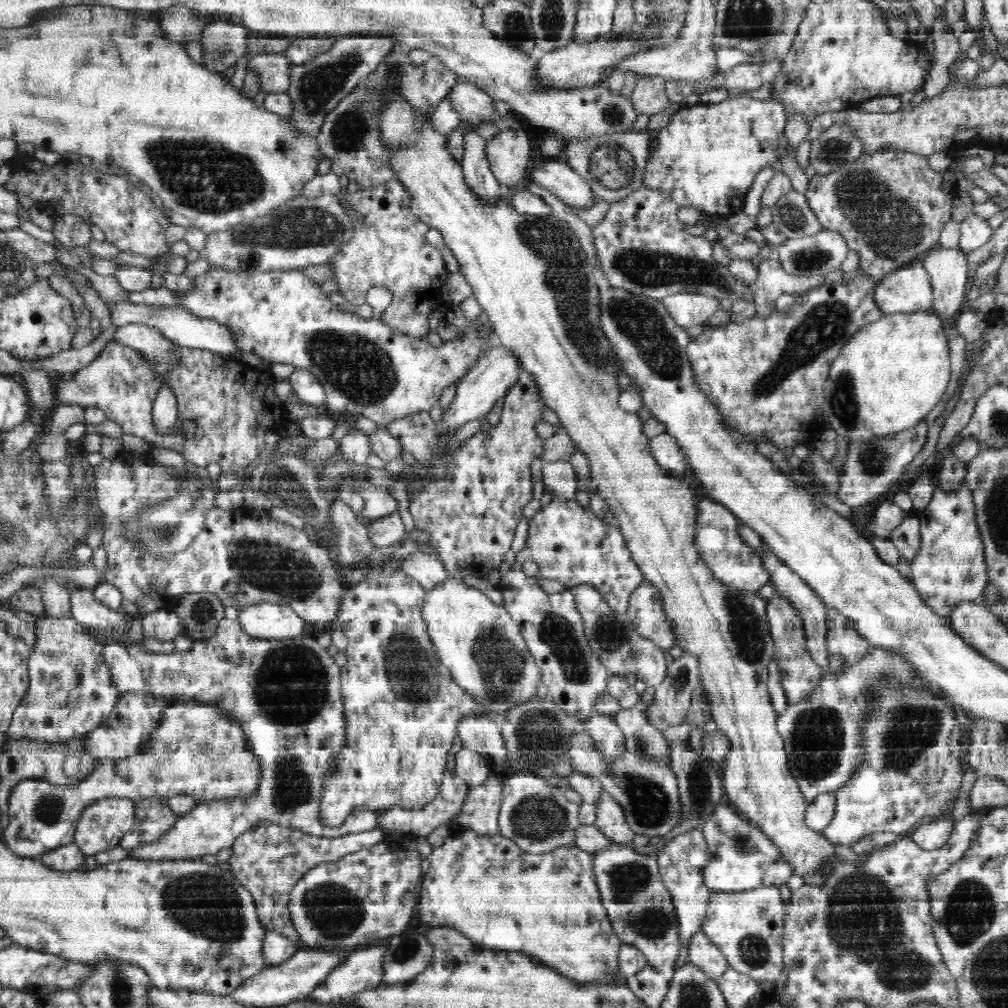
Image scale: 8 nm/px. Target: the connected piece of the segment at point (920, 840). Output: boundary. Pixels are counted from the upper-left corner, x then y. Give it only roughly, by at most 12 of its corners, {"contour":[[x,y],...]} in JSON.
{"contour":[[952,813],[909,833],[920,849],[940,849],[954,828]]}

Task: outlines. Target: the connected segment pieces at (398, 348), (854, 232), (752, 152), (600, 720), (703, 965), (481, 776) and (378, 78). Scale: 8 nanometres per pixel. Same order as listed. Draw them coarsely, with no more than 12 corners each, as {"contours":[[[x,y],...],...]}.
{"contours":[[[210,266],[178,306],[319,379],[330,410],[430,412],[494,331],[433,346],[304,271]],[[928,155],[809,180],[824,230],[878,281],[938,246],[958,194]],[[682,108],[643,184],[727,220],[777,162],[787,112]],[[593,714],[582,726],[606,759],[626,751],[613,716]],[[703,930],[691,936],[687,962],[716,980],[729,967]],[[463,748],[454,773],[469,787],[489,779],[491,763]],[[399,47],[328,114],[316,138],[332,172],[394,177],[379,138],[390,96],[430,119],[460,76]]]}

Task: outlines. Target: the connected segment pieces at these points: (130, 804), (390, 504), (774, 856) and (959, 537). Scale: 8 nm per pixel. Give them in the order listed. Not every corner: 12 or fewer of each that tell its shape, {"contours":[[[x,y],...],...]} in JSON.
{"contours":[[[104,798],[84,809],[74,843],[113,849],[132,830],[135,802]],[[361,476],[340,483],[363,498],[359,518],[374,520],[398,512],[385,487]],[[720,806],[703,835],[714,892],[780,886],[793,874],[780,846]],[[972,491],[914,513],[911,582],[950,618],[990,588]]]}

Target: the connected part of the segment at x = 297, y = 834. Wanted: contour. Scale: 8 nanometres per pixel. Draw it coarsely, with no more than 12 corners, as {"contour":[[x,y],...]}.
{"contour":[[276,823],[237,836],[226,863],[264,930],[301,942],[289,913],[318,864],[379,844],[323,838]]}

